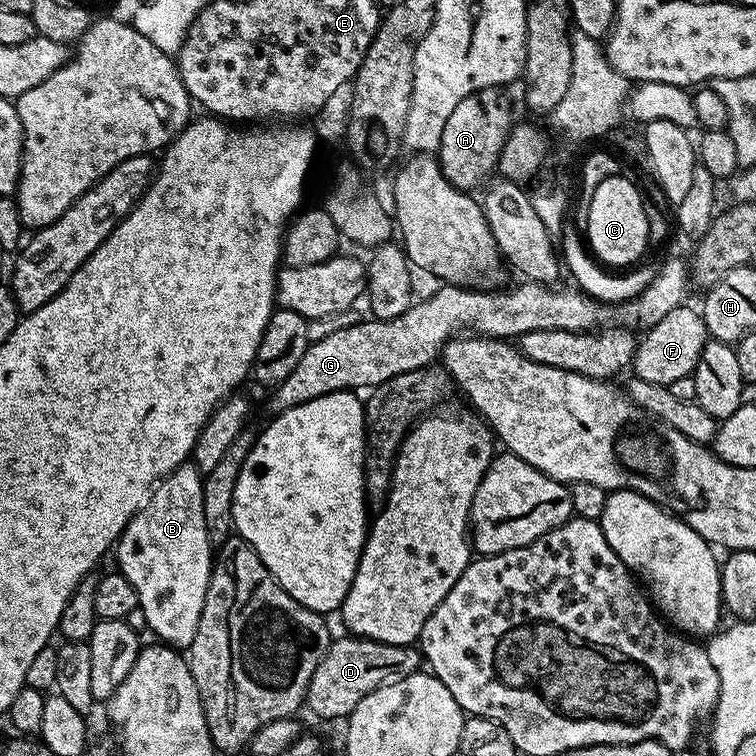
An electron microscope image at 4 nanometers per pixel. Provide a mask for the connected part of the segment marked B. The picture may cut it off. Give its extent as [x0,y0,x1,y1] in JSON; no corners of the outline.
[114,462,214,650]

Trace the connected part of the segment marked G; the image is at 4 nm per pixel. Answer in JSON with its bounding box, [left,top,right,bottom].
[268,282,609,413]

